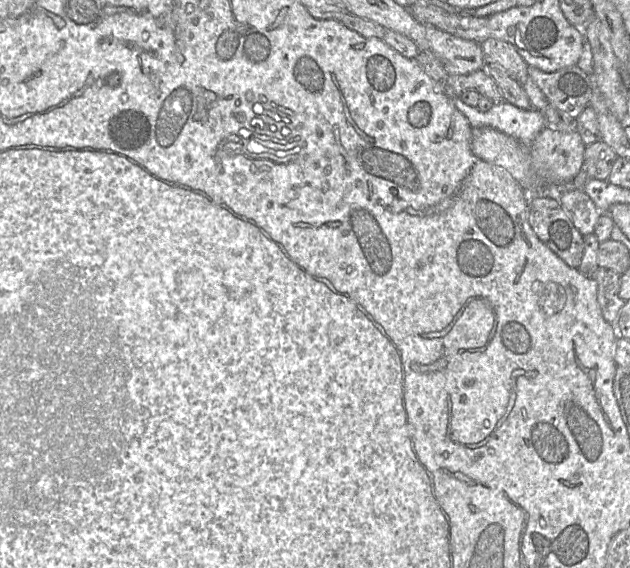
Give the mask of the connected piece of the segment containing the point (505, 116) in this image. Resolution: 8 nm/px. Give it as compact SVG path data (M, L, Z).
M452 98L456 108L468 119L472 128L490 127L530 147L537 135L547 126L542 111L522 109L505 100L494 103L486 112L465 104L461 98Z

